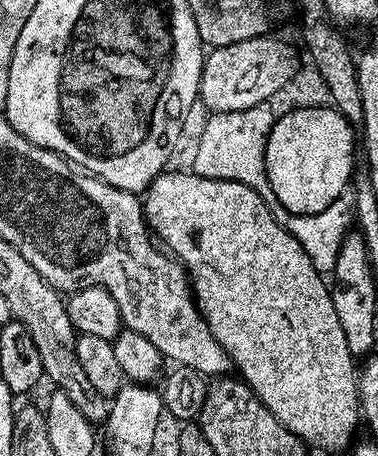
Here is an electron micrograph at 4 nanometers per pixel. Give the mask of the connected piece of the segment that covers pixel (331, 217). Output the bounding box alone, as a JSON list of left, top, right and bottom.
[191,104,354,274]

